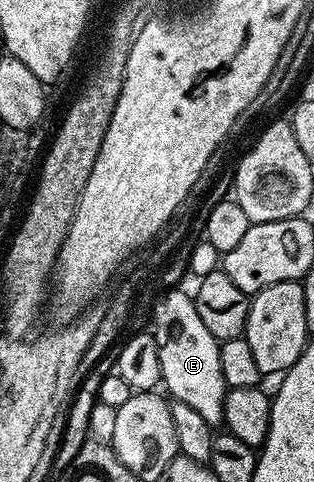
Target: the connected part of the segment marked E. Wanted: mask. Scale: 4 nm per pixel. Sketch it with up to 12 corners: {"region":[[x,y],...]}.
{"region":[[168,289],[150,307],[167,394],[224,422],[220,343],[196,300]]}

